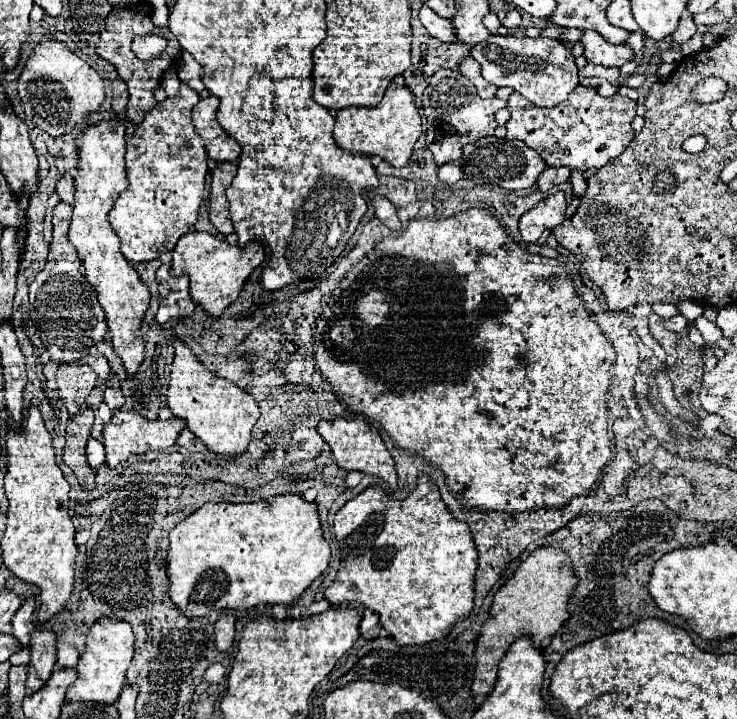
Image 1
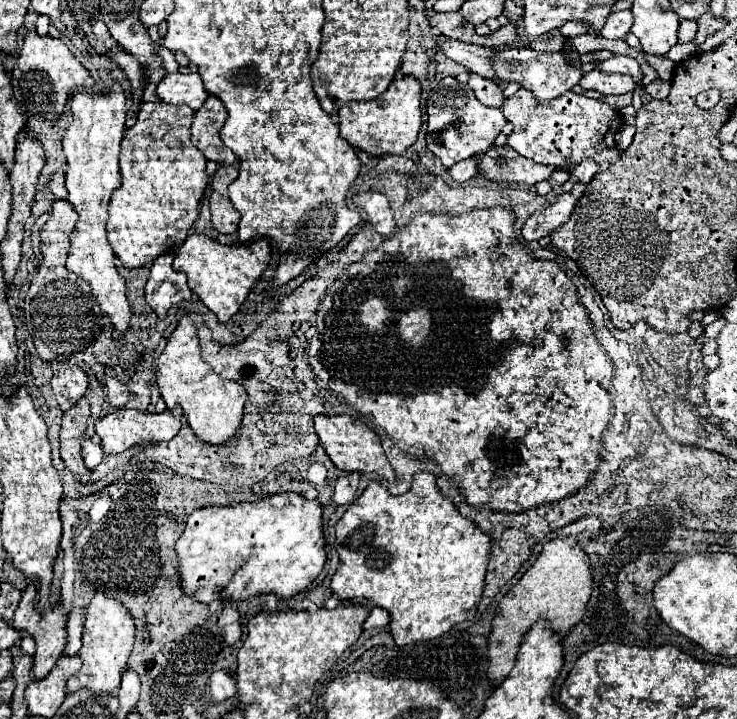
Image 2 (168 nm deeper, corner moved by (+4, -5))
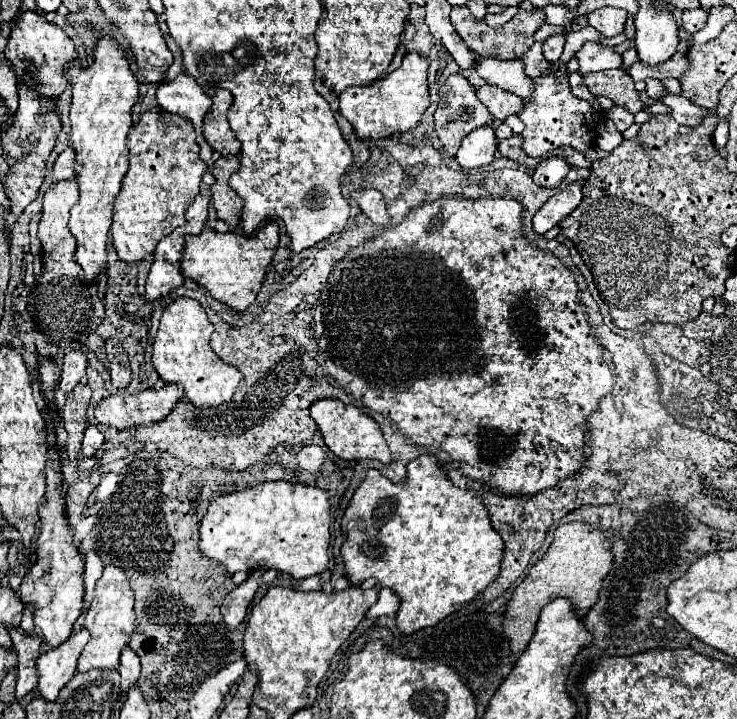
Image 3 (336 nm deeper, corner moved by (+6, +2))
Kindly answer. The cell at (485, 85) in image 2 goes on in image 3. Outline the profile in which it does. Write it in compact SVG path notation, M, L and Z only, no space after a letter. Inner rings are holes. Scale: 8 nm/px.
M480 86L476 90L476 96L482 100L482 104L490 110L490 114L498 120L498 122L504 122L508 116L512 114L520 114L522 108L524 108L524 102L522 98L518 98L516 94L512 92L506 92L506 90L500 90L498 86Z

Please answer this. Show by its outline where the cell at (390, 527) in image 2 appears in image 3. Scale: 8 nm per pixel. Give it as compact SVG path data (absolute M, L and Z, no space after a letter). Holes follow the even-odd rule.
M434 454L412 460L408 466L408 476L400 484L394 484L378 470L368 470L346 512L348 514L342 522L342 558L346 578L352 584L360 584L366 578L376 578L380 586L392 588L402 600L398 610L398 628L402 634L414 634L422 628L436 626L440 620L456 612L460 604L466 604L476 594L484 592L486 586L500 574L504 540L492 528L482 496L474 490L460 490L454 486L442 470L440 458Z

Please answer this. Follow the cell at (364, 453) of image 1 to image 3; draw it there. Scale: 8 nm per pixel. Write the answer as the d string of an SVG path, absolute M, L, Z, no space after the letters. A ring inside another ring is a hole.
M326 398L320 402L314 402L310 408L310 416L316 420L326 446L340 458L344 460L364 460L364 458L374 458L380 460L382 464L388 464L392 460L388 444L382 436L380 424L370 418L368 414L364 414L360 408L356 406L346 406L344 402L336 400L336 398Z

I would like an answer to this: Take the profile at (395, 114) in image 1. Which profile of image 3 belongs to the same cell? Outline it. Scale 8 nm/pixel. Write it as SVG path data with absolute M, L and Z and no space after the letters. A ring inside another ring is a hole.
M408 52L402 64L384 78L368 86L350 86L344 90L340 94L340 114L354 126L360 138L388 138L398 132L408 132L420 122L430 106L426 72L428 60L416 52Z

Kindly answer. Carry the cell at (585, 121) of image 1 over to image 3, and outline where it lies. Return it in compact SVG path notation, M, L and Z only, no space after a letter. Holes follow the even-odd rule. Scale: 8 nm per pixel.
M554 70L538 76L534 84L534 96L530 102L526 102L524 112L520 112L518 116L526 124L524 152L528 156L544 156L546 152L560 146L570 146L578 152L588 152L588 148L592 148L596 142L596 114L586 100L580 100L570 92L568 74L564 70Z

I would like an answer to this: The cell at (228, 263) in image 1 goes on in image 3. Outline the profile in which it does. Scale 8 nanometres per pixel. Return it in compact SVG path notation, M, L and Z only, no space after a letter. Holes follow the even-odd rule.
M268 222L252 236L240 236L236 232L216 232L204 228L196 236L188 236L184 246L182 272L186 278L194 280L206 288L212 298L228 304L234 310L246 310L258 296L266 268L272 262L274 250L278 246L278 224Z

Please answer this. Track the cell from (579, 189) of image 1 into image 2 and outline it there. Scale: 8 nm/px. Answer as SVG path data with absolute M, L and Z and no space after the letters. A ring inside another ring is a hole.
M584 161L580 163L574 171L572 171L572 177L578 181L578 183L590 183L590 179L598 173L598 165L592 163L592 161Z

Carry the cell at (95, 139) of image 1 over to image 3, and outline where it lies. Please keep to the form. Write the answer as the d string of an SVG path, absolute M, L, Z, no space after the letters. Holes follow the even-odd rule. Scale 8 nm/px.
M108 34L100 36L94 54L92 54L92 64L88 68L70 68L70 78L72 78L72 108L70 108L70 142L72 148L76 150L76 182L80 186L80 200L78 204L72 206L70 210L70 232L74 234L78 248L76 248L76 262L82 266L84 274L88 280L98 278L106 270L106 232L110 230L112 224L112 214L114 214L114 198L118 196L122 188L122 178L128 172L128 146L126 146L126 136L132 128L132 108L138 102L140 94L140 84L136 76L130 70L130 62L126 58L124 48Z

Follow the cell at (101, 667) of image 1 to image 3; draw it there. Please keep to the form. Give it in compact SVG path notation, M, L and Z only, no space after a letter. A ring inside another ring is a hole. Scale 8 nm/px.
M108 564L104 568L102 578L96 582L94 600L86 612L84 626L90 630L90 642L78 658L78 672L88 672L92 668L118 668L120 650L128 644L134 630L134 592L120 566Z

